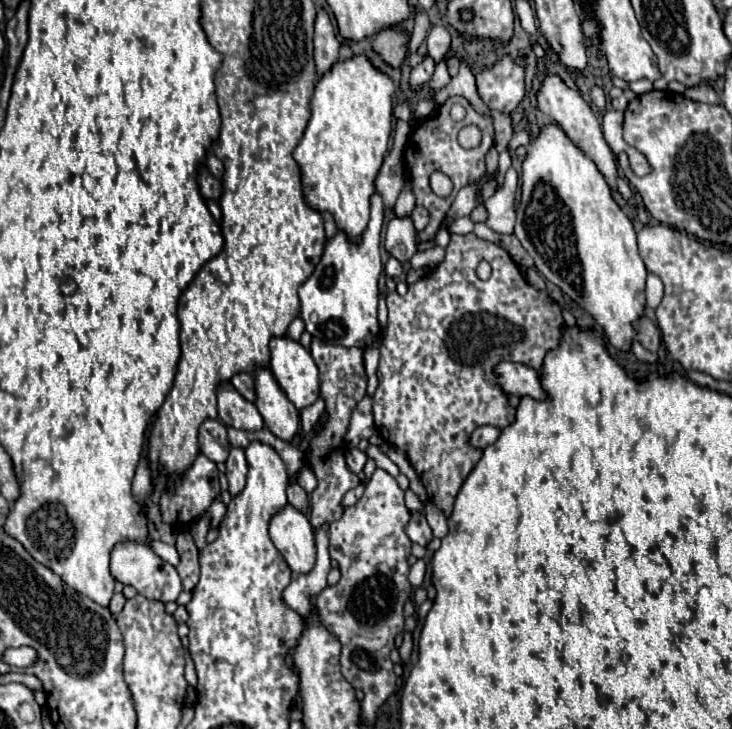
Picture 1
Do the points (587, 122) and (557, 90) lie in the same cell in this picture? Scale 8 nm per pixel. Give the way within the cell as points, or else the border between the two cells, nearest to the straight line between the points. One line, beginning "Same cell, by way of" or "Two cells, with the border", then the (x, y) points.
Same cell, by way of (588, 119)

